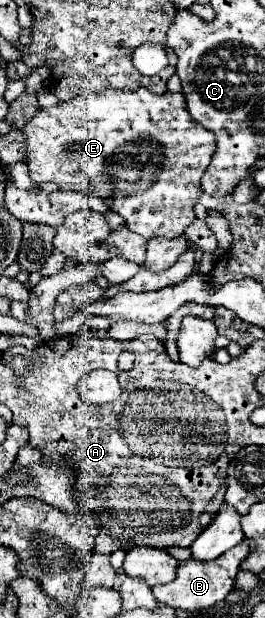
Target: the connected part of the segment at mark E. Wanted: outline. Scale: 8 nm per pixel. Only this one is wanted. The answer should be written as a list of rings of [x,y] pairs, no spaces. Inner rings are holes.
[[[104,89],[100,95],[76,97],[76,99],[58,103],[58,105],[54,105],[54,107],[50,107],[50,109],[38,109],[38,113],[34,115],[34,119],[30,119],[30,123],[26,123],[26,127],[22,129],[24,135],[26,135],[26,147],[28,147],[26,163],[28,163],[28,167],[30,167],[30,179],[32,179],[34,183],[38,183],[38,185],[40,185],[40,183],[46,183],[46,181],[52,181],[52,183],[56,183],[56,185],[58,185],[60,189],[64,189],[64,191],[82,191],[82,193],[94,191],[94,195],[106,199],[106,203],[110,203],[110,207],[114,207],[114,211],[120,213],[120,215],[126,219],[126,225],[128,225],[130,231],[142,235],[144,239],[150,239],[150,237],[176,239],[176,237],[180,237],[180,235],[186,231],[186,227],[196,219],[194,207],[198,205],[198,197],[200,197],[200,177],[202,177],[204,171],[208,169],[210,159],[212,159],[212,155],[214,155],[214,151],[216,151],[216,137],[214,137],[214,133],[208,131],[208,129],[204,129],[200,123],[196,123],[196,121],[190,117],[190,113],[188,113],[188,119],[190,119],[188,141],[184,143],[184,141],[180,141],[180,139],[176,139],[176,137],[170,137],[170,135],[176,135],[174,131],[180,131],[180,129],[176,129],[174,125],[170,127],[170,121],[168,121],[168,125],[164,125],[164,123],[162,123],[162,117],[164,117],[164,119],[182,119],[182,115],[186,115],[186,101],[182,101],[180,93],[170,93],[170,91],[168,91],[168,93],[164,93],[164,95],[154,95],[154,93],[146,91],[146,89],[138,89],[138,91]],[[142,141],[150,141],[150,143],[158,143],[158,145],[160,145],[160,155],[162,155],[162,159],[158,161],[158,175],[146,175],[146,177],[140,177],[140,175],[138,175],[138,177],[132,177],[132,167],[122,167],[122,165],[116,165],[116,161],[114,161],[114,157],[122,153],[122,145],[124,145],[124,143],[142,143]]]

